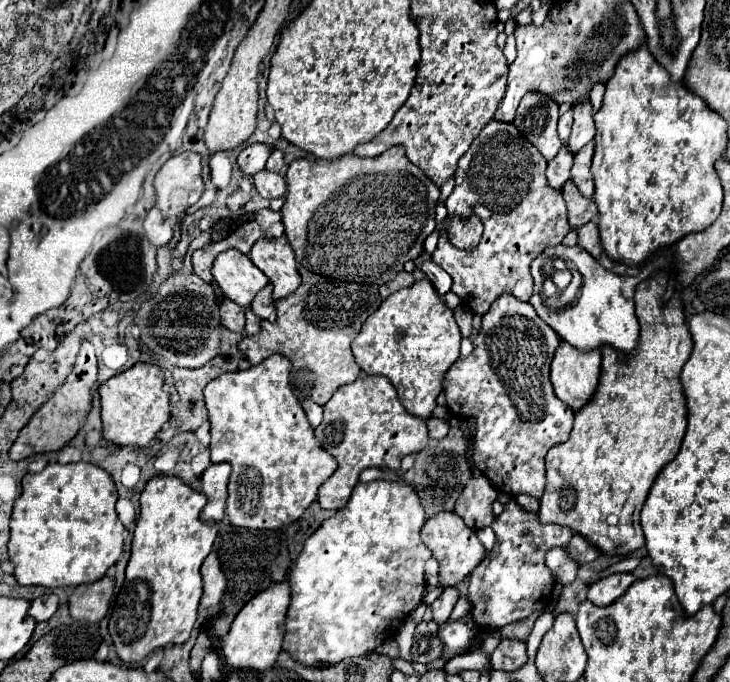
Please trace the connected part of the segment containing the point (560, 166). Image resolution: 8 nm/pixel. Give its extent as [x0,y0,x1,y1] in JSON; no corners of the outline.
[547,146,573,190]

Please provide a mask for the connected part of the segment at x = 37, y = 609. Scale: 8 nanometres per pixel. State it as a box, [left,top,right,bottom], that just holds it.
[29,594,59,622]

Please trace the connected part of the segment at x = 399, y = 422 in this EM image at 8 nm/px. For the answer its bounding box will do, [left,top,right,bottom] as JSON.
[315,376,429,510]

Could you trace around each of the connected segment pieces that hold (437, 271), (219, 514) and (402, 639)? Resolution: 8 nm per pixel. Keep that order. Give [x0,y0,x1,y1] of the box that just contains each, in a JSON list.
[[423,260,451,298],[201,464,231,520],[395,618,417,662]]

